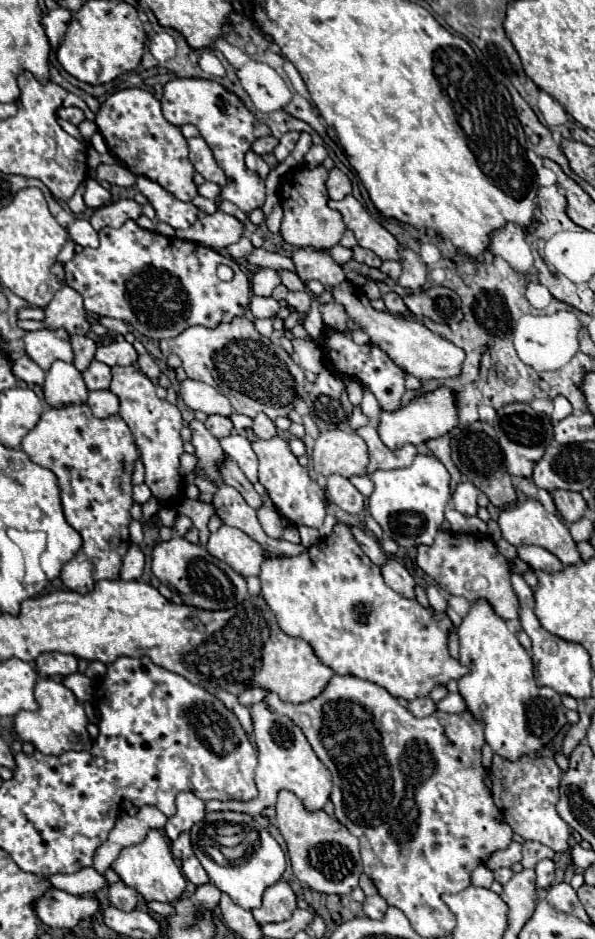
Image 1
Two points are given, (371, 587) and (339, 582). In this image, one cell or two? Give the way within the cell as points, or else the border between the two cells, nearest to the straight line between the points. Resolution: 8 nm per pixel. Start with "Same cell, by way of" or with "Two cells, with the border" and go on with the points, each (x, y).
Same cell, by way of (354, 589)

